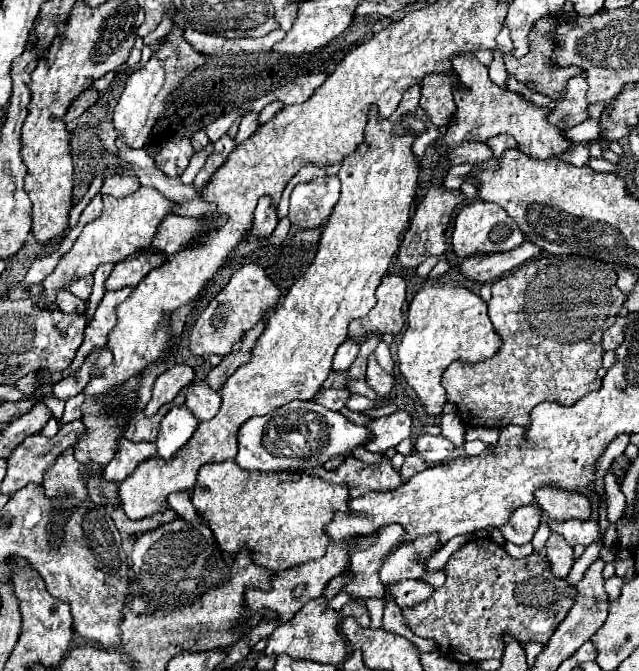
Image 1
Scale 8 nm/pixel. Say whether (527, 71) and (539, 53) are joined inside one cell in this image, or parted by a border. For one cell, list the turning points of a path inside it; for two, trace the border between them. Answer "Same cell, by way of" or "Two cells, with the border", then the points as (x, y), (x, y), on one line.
Same cell, by way of (538, 66)

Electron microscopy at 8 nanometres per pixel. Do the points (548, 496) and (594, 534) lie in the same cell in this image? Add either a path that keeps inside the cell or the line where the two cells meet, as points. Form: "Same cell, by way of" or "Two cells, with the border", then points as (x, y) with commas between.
Two cells, with the border (547, 519), (560, 519), (561, 521), (569, 520), (570, 518), (577, 518), (580, 520), (590, 519)

